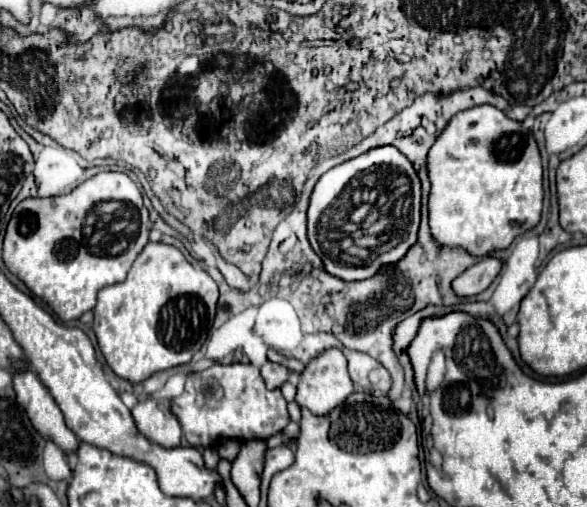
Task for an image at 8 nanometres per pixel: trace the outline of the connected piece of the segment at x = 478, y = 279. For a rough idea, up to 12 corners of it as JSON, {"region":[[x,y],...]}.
{"region":[[480,258],[452,280],[454,294],[468,298],[484,292],[502,262]]}

